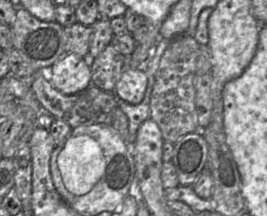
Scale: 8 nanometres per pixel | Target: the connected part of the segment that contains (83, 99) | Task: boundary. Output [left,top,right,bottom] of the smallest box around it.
[30,70,129,142]

